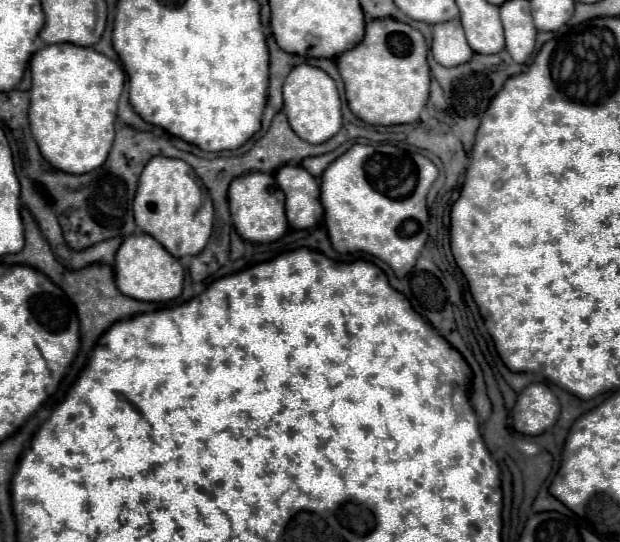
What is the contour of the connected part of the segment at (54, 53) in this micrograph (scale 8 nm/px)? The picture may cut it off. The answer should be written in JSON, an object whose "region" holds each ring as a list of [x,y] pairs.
{"region":[[[50,44],[34,54],[30,62],[30,72],[32,87],[28,118],[30,130],[38,142],[42,156],[54,168],[68,174],[86,174],[100,168],[106,162],[106,156],[114,142],[116,106],[124,88],[122,68],[94,48],[82,48],[74,44]]]}

